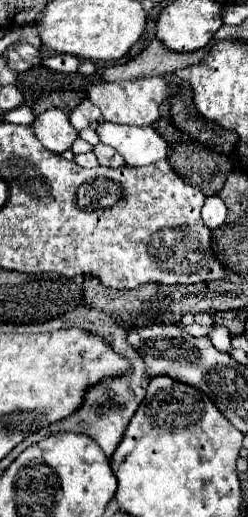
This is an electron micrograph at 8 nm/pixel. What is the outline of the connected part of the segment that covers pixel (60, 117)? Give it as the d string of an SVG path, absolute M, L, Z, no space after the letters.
M52 108L52 110L46 110L44 114L40 114L34 120L32 130L34 130L34 136L50 152L56 152L56 154L70 150L74 138L78 136L76 130L72 130L72 126L68 122L68 114L58 108Z

